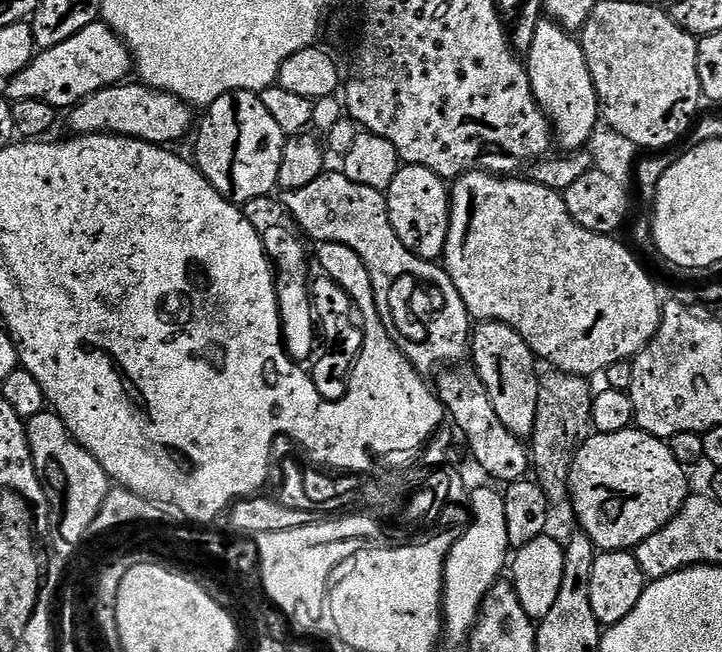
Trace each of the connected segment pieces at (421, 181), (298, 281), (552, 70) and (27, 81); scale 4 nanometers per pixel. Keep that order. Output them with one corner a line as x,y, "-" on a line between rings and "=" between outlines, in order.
404,164
398,170
394,182
390,182
386,195
388,217
400,241
416,256
433,262
439,261
444,255
452,209
450,188
445,177
434,174
434,170
426,166
=
280,223
268,227
262,233
264,248
270,261
273,263
276,277
276,298
279,302
281,339
285,351
293,360
304,362
314,350
316,340
315,310
310,298
310,283
312,273
308,268
308,258
303,244
294,236
293,232
286,228
287,225
=
540,19
534,42
526,53
526,67
532,99
548,117
555,143
561,144
565,153
581,151
589,143
595,124
602,118
602,109
579,39
555,20
=
103,22
78,30
74,38
58,42
58,46
37,51
35,58
16,76
7,81
9,101
41,99
57,110
71,110
90,94
103,88
113,88
115,84
129,79
128,71
134,68
132,53
113,28

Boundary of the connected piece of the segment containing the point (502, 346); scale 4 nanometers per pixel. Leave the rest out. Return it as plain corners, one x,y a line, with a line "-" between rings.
486,320
475,325
470,336
470,360
474,371
488,392
499,421
510,434
519,438
531,437
538,414
540,376
536,372
537,357
532,348
509,324

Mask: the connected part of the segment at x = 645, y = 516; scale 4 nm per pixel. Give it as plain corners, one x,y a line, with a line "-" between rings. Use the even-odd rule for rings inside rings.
633,426
626,430
618,430
617,432
596,432
589,435
588,439
581,444
580,449
576,451
576,457
572,459
572,469
570,470
570,478
568,479
568,495
572,511
574,513
575,523
580,523
579,531
585,536
589,536
592,543
597,549
605,552
622,552
625,550
635,550
640,543
646,538
650,538
654,534
658,534
658,530
662,530
662,526
666,526
666,522
670,522
680,511
690,495
688,489
688,476
685,465
678,462
678,458
674,458
674,454
669,450
667,443
663,439
659,440
656,436
651,436
651,431
641,430
639,427

